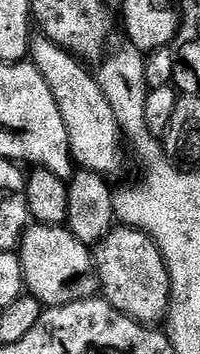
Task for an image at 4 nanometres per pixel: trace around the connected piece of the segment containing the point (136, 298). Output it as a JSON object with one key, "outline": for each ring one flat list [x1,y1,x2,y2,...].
{"outline":[[117,224,95,246,92,255,100,293,121,314,142,324,157,324,169,312,169,273,167,264,153,243,153,237,135,226]]}

